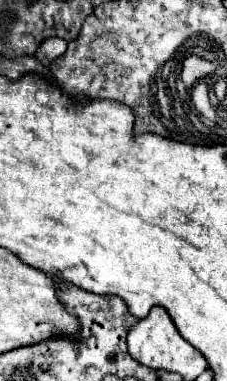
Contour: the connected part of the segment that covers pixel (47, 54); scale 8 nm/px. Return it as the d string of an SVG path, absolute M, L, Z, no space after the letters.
M50 37L50 39L46 39L46 41L38 47L38 51L34 53L34 57L48 67L52 61L60 57L64 51L66 51L66 41L58 39L58 37Z

